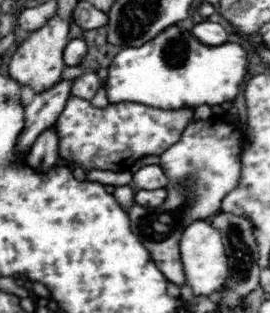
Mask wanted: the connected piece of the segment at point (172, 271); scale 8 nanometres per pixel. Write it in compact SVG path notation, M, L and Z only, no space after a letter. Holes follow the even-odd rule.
M206 119L206 121L190 121L190 123L188 123L188 127L184 129L184 133L182 133L182 137L180 137L180 141L178 141L178 143L174 143L174 145L172 145L172 147L170 147L168 151L164 151L164 153L160 155L161 168L164 170L164 173L166 173L166 177L168 177L168 187L166 187L166 191L168 191L168 197L164 199L164 203L162 203L160 207L156 207L156 209L148 209L148 207L140 207L140 205L134 205L134 207L130 207L130 209L128 209L128 215L130 215L130 221L132 221L132 229L136 229L134 233L138 235L138 239L142 241L142 245L144 245L144 247L146 247L146 249L148 249L148 251L152 253L152 261L154 261L154 263L158 265L158 269L160 269L160 271L162 271L162 273L166 275L166 279L168 279L168 281L172 281L172 283L176 283L176 285L182 285L182 283L184 283L184 269L182 269L182 261L180 261L180 247L178 247L178 243L180 243L180 235L182 235L182 229L186 227L186 223L194 223L194 221L198 221L198 219L208 219L210 215L214 215L216 211L220 211L220 199L222 199L222 193L224 193L224 195L226 195L226 193L230 193L230 191L232 191L232 189L234 189L234 187L236 187L236 185L240 183L240 169L242 169L242 163L241 163L242 145L244 145L244 141L242 141L242 131L240 131L240 129L236 127L236 125L232 125L232 123L226 123L226 121L222 121L222 119ZM216 179L226 179L226 189L220 189L222 193L220 193L220 191L216 189L216 187L218 187L216 183L220 183L220 181L216 181Z

